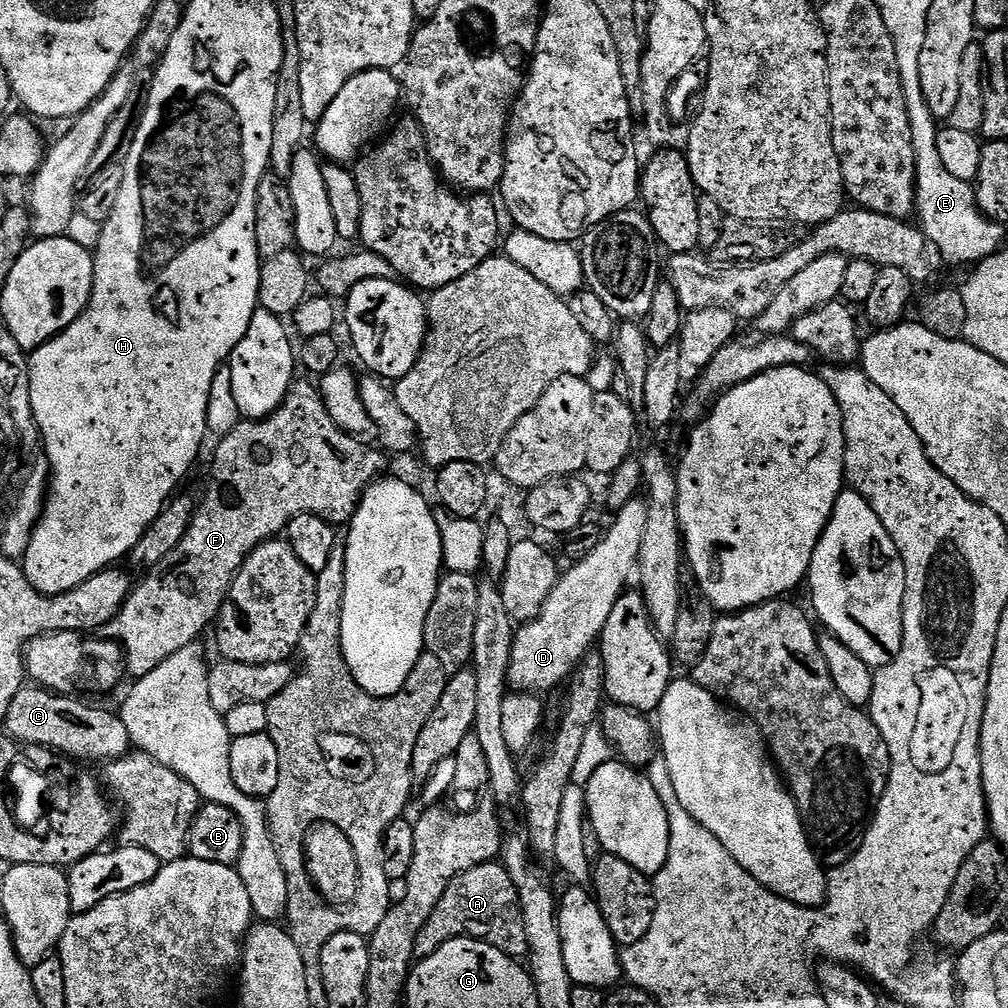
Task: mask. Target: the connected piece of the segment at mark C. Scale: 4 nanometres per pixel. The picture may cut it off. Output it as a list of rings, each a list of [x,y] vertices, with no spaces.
[[[39,686],[22,687],[10,704],[10,714],[6,714],[3,731],[14,740],[39,744],[42,748],[67,754],[80,762],[84,759],[111,762],[128,755],[133,743],[128,737],[126,722],[122,722],[115,711],[107,712],[104,708],[95,708],[80,700],[83,699],[72,694],[57,694]]]

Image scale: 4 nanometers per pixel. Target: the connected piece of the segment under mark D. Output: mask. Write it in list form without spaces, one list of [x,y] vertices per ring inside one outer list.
[[[640,498],[623,504],[615,513],[616,518],[610,530],[605,531],[598,549],[585,559],[575,561],[570,566],[572,568],[566,568],[543,604],[539,618],[517,629],[508,671],[511,689],[544,694],[560,683],[563,685],[597,643],[614,603],[625,591],[626,580],[637,569],[647,510],[647,503]]]

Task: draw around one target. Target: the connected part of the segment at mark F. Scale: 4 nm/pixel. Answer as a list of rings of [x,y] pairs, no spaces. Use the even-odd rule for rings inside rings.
[[[297,379],[293,383],[292,389],[286,394],[284,401],[278,406],[278,410],[270,413],[265,420],[241,419],[239,426],[234,430],[230,430],[230,434],[219,437],[217,444],[220,445],[217,446],[216,457],[212,460],[212,481],[208,484],[208,493],[205,494],[204,501],[201,504],[199,501],[198,507],[193,511],[192,521],[188,523],[188,529],[182,538],[182,542],[178,542],[178,546],[163,562],[150,569],[147,575],[145,575],[148,577],[141,584],[139,581],[133,587],[132,592],[126,598],[126,602],[121,606],[120,613],[102,629],[103,635],[122,649],[124,664],[126,665],[126,672],[129,677],[139,678],[150,674],[150,670],[154,670],[162,662],[166,662],[166,658],[170,658],[170,654],[178,654],[178,650],[193,647],[197,643],[195,640],[208,627],[208,631],[213,627],[214,621],[220,615],[221,608],[224,607],[224,600],[228,597],[228,591],[238,574],[238,570],[244,565],[246,558],[259,544],[265,544],[267,540],[279,537],[287,529],[288,523],[298,514],[314,514],[333,526],[347,525],[351,521],[352,515],[355,514],[356,507],[360,504],[360,499],[364,497],[365,490],[371,484],[376,483],[378,478],[385,475],[385,453],[383,451],[380,451],[381,453],[375,452],[374,449],[367,448],[363,444],[365,441],[361,437],[353,436],[350,432],[343,432],[334,420],[330,418],[330,414],[320,398],[319,387],[311,379],[308,380]]]

